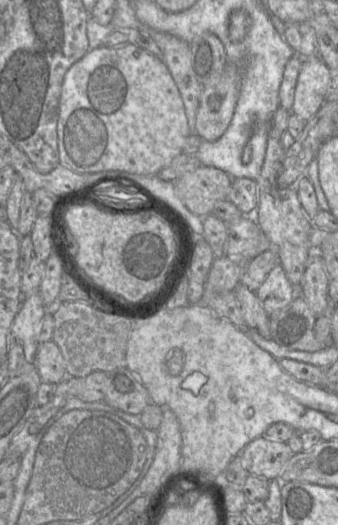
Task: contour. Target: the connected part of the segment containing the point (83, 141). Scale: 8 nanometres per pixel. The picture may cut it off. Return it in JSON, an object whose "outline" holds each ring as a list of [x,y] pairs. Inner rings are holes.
{"outline":[[[134,42],[92,49],[68,70],[60,97],[57,131],[59,161],[78,173],[123,171],[157,175],[183,153],[190,136],[184,103],[166,64]]]}

